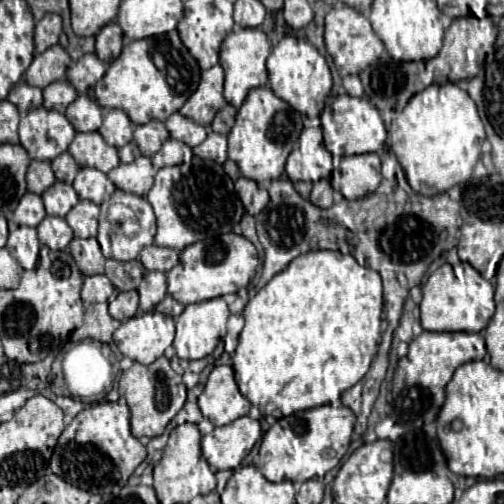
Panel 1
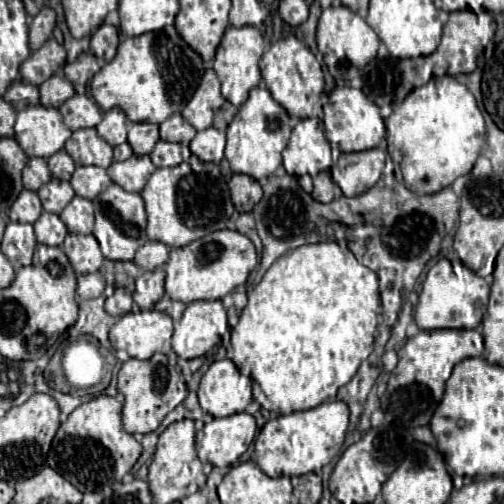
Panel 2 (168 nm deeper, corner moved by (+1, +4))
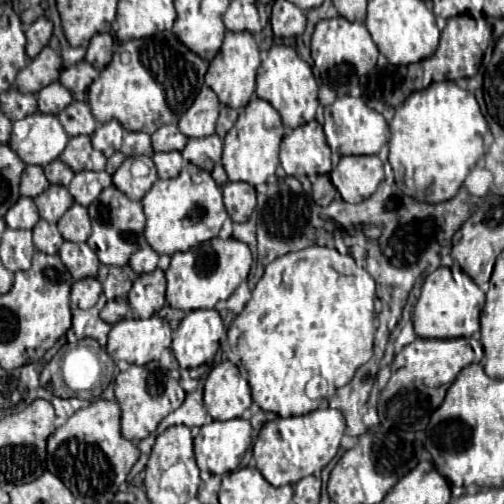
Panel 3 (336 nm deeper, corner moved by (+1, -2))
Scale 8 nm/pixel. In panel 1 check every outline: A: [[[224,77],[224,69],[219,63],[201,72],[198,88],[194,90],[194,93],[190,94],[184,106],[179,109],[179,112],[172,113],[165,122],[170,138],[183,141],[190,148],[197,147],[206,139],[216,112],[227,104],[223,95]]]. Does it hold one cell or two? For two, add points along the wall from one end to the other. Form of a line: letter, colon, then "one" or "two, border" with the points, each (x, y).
A: two, border (179, 111), (181, 114), (204, 124), (209, 129)

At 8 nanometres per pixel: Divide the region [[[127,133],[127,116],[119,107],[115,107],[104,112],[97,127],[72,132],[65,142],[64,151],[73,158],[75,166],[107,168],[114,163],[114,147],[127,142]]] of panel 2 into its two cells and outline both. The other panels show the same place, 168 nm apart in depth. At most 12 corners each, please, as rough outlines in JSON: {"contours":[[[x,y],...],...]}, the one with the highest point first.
{"contours":[[[105,111],[94,129],[113,148],[127,142],[128,119]],[[94,128],[72,132],[75,166],[109,167],[114,148]]]}

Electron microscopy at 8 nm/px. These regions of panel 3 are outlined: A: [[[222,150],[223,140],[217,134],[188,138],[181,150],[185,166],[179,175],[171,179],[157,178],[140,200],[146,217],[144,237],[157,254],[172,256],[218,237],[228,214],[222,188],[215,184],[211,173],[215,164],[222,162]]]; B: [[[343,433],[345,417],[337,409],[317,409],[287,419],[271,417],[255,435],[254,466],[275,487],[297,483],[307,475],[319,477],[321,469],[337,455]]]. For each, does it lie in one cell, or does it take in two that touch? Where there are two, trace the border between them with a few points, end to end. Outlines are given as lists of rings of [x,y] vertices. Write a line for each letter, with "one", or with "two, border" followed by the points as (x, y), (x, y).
A: two, border (185, 163), (191, 162), (210, 173)
B: one

